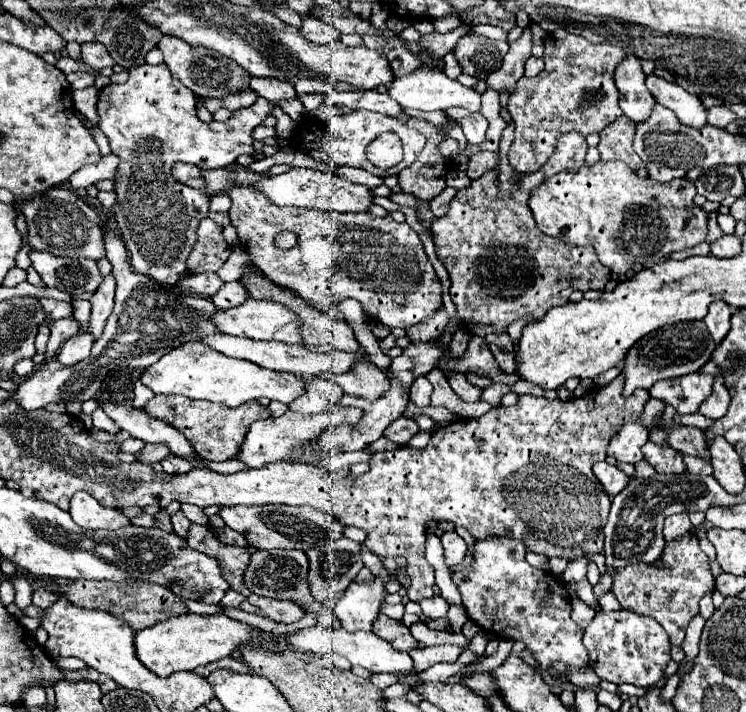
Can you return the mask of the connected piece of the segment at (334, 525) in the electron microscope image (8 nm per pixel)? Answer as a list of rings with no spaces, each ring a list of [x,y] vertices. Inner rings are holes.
[[[236,505],[236,507],[220,507],[220,517],[226,525],[240,535],[246,537],[248,545],[254,549],[300,549],[308,551],[314,547],[322,547],[328,541],[342,537],[342,523],[338,519],[312,509],[312,507],[290,507],[290,505]]]

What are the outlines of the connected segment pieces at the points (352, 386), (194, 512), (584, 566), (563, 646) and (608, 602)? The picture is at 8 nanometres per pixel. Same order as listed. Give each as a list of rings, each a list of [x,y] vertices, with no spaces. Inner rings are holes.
[[[368,359],[366,363],[362,363],[362,367],[358,367],[358,371],[352,371],[350,375],[322,375],[322,377],[338,383],[344,389],[344,393],[352,393],[368,401],[378,401],[390,389],[390,379],[386,377],[386,373],[382,373]]]
[[[184,503],[184,505],[182,505],[182,513],[184,513],[190,521],[194,521],[194,523],[204,523],[204,525],[208,525],[208,519],[206,519],[206,513],[204,513],[202,507],[194,507],[194,505]]]
[[[576,559],[574,563],[568,563],[568,569],[564,571],[562,577],[568,583],[576,583],[586,577],[586,571],[588,571],[588,559]]]
[[[482,539],[474,543],[474,565],[470,569],[452,573],[452,581],[456,583],[462,595],[462,605],[466,609],[466,615],[484,631],[500,639],[522,641],[526,645],[526,651],[532,653],[540,669],[548,675],[550,675],[550,665],[556,661],[566,663],[568,667],[586,665],[588,655],[582,645],[584,631],[576,627],[576,623],[570,619],[572,605],[568,601],[566,585],[550,571],[544,571],[544,569],[538,571],[536,567],[528,565],[524,555],[526,555],[526,547],[522,547],[522,543],[518,543],[516,539]]]
[[[611,590],[601,597],[600,605],[603,611],[618,611],[622,609]]]

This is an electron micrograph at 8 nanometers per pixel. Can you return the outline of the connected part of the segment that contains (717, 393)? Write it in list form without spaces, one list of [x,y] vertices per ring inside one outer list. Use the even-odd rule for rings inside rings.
[[[716,379],[712,395],[700,405],[700,413],[704,417],[710,417],[710,419],[720,419],[726,415],[728,403],[730,403],[730,395],[728,395],[726,387],[724,387],[722,379]]]

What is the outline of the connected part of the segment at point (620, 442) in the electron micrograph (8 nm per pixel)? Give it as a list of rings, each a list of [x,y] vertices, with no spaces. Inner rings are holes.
[[[638,417],[630,423],[624,423],[622,429],[610,439],[608,455],[616,457],[618,461],[626,461],[626,463],[636,465],[638,461],[644,459],[640,449],[646,441],[648,441],[648,429],[642,425],[642,421]]]

